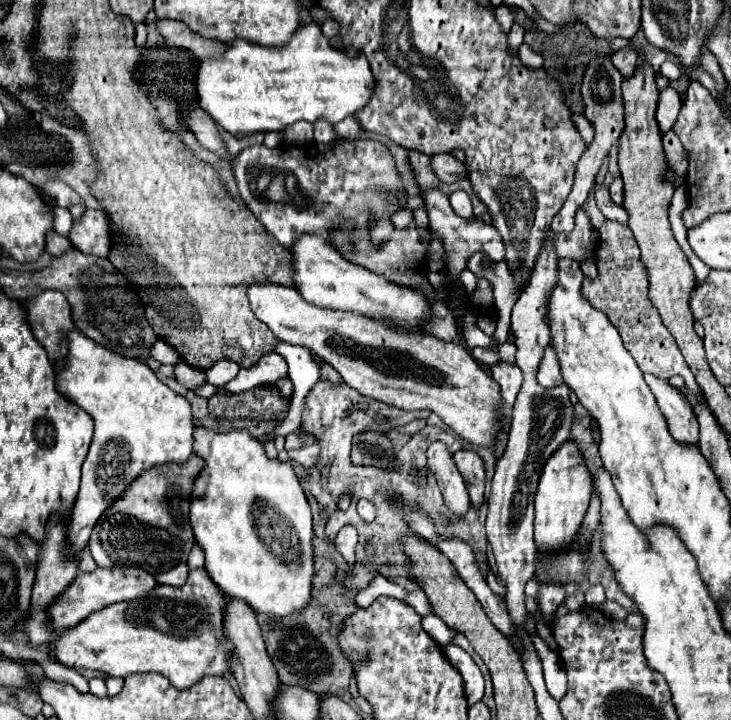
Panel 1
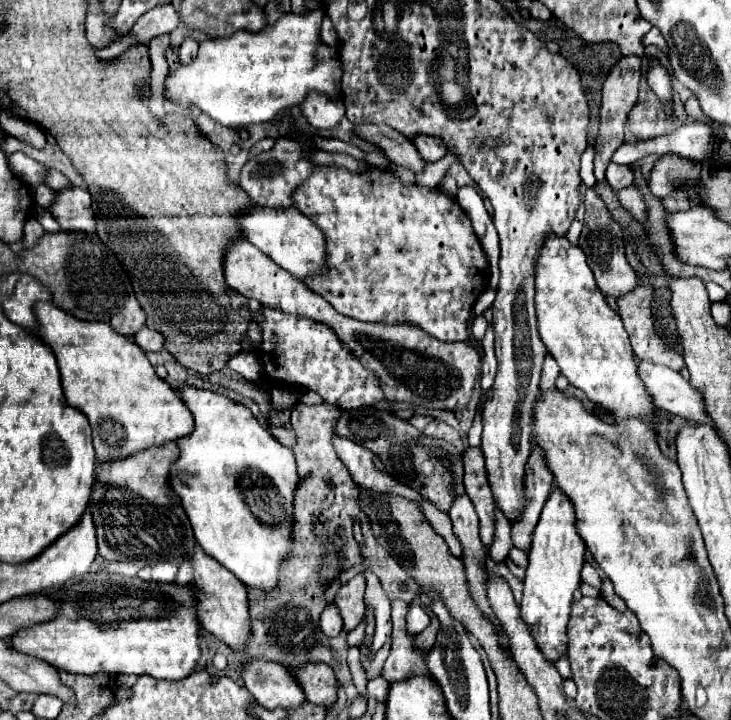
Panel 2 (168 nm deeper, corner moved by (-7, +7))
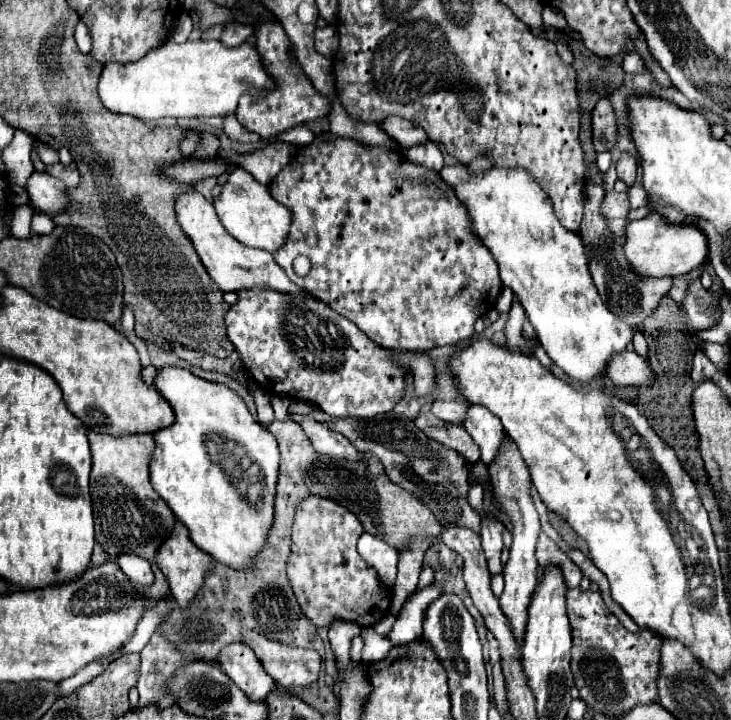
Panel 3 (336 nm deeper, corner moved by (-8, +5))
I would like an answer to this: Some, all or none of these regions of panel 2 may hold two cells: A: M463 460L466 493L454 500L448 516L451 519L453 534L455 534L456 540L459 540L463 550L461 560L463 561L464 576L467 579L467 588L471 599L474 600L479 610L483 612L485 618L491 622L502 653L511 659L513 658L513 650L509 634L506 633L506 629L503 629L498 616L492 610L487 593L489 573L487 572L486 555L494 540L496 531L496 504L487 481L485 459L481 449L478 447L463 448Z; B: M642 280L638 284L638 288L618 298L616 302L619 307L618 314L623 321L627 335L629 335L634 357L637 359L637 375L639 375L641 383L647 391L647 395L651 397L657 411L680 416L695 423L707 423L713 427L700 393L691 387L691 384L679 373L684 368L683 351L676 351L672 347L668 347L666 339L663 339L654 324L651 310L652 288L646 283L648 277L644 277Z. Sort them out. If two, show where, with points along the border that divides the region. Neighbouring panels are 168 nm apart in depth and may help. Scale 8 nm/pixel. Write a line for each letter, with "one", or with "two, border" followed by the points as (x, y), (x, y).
A: two, border (466, 493), (477, 516), (480, 542), (487, 549)
B: two, border (637, 360), (660, 363), (678, 371)

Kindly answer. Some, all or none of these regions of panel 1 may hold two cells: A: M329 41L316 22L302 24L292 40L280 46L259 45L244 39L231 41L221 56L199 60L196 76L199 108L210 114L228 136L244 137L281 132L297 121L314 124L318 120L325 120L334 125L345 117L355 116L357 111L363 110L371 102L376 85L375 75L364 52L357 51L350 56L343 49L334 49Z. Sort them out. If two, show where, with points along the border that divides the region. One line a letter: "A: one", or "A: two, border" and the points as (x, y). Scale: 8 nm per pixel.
A: one

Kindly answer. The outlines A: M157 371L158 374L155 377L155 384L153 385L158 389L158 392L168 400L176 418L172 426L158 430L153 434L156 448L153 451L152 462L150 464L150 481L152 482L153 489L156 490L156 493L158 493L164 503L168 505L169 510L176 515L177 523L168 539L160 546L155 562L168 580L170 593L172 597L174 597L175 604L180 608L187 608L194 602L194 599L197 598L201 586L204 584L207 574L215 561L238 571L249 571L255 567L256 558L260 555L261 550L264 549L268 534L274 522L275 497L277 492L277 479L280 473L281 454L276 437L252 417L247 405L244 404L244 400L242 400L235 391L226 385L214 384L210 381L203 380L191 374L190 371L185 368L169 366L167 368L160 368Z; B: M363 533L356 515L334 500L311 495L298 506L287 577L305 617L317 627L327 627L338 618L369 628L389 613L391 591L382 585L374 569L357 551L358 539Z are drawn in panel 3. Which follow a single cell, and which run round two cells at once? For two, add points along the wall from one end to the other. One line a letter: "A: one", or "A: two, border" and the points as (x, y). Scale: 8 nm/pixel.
A: two, border (177, 521), (185, 527), (188, 536), (208, 553), (214, 561)
B: one

